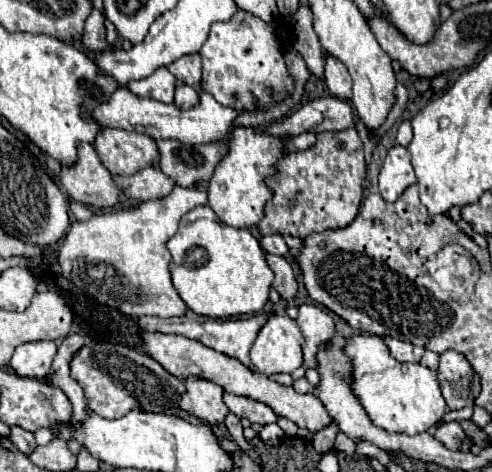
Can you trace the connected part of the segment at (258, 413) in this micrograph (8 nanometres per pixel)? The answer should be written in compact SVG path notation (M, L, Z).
M225 392L223 400L235 416L247 418L253 424L265 426L265 424L277 422L277 414L269 406L265 406L257 400L251 400L251 398L245 398L245 396L235 396L235 394L229 394L229 392Z

